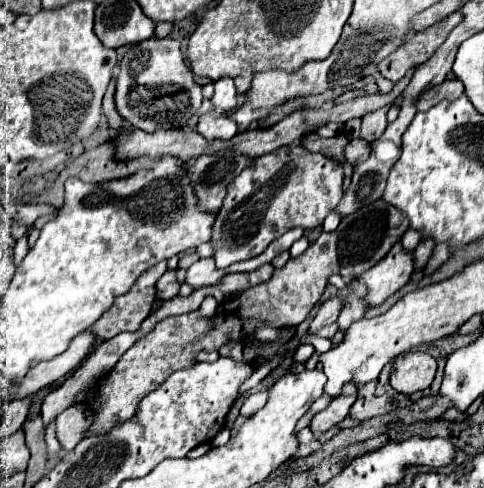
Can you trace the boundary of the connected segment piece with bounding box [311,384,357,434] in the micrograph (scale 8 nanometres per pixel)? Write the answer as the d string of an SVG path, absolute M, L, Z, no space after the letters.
M345 384L341 394L337 398L333 398L331 404L313 418L311 430L321 434L321 432L327 432L329 428L337 426L349 414L355 398L357 398L357 386L355 384Z

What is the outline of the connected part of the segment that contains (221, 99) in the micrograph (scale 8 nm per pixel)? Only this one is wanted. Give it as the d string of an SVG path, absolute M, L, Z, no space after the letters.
M221 78L215 82L215 94L213 94L211 102L217 110L227 110L227 112L239 104L239 96L235 92L231 78Z

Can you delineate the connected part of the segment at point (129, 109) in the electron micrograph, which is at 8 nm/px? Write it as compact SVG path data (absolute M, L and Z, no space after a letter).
M147 38L133 44L119 66L115 104L119 114L143 132L181 128L201 106L201 86L193 82L193 72L185 64L179 40Z

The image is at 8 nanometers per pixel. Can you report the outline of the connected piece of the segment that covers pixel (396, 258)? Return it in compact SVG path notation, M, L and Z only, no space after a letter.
M401 240L391 248L391 252L377 262L371 270L361 274L359 282L363 282L369 290L367 302L369 306L377 306L387 300L393 292L403 288L413 274L413 252L401 246Z

